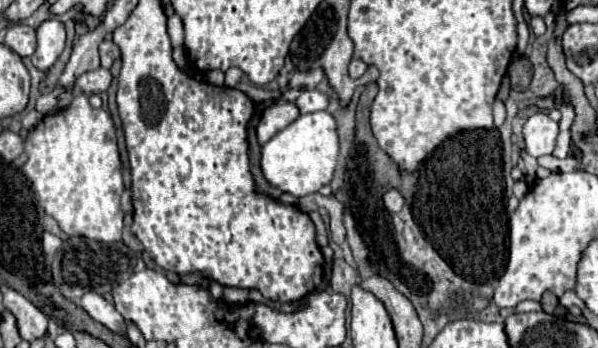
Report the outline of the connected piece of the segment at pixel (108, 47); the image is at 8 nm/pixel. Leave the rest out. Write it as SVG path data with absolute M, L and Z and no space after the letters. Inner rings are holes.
M104 39L104 41L100 43L100 59L102 59L102 67L110 69L112 61L114 61L116 57L120 57L118 45L114 45L110 39Z

